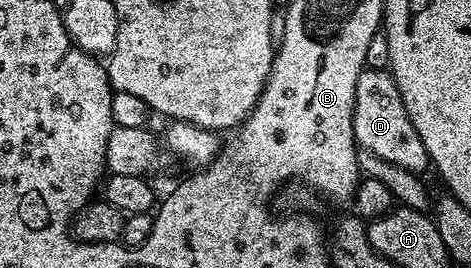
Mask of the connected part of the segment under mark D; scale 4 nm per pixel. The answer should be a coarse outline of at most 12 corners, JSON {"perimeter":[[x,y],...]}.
{"perimeter":[[362,69],[360,149],[420,174],[426,148],[388,69]]}

